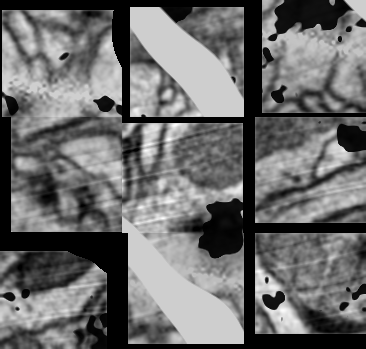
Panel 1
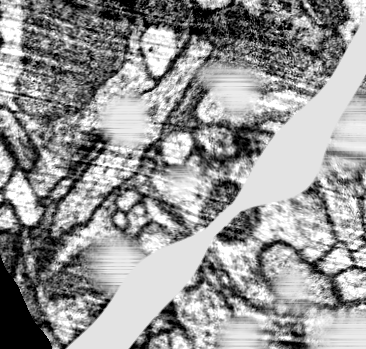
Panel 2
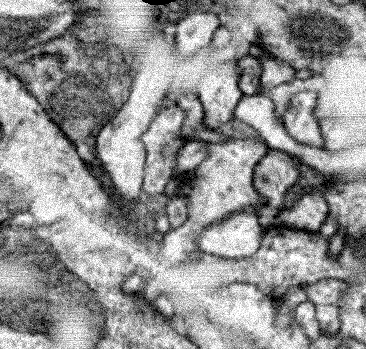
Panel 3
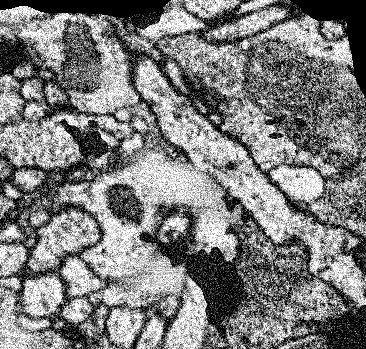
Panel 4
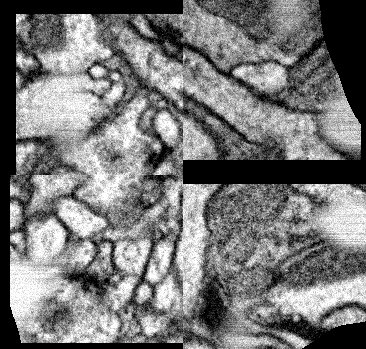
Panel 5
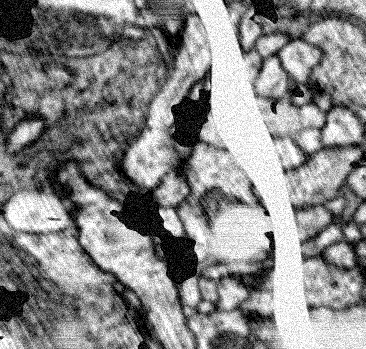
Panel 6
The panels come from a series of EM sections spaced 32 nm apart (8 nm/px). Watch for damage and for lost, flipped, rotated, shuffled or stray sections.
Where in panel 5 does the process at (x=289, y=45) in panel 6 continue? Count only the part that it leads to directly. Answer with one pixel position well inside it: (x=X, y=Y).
(x=115, y=297)

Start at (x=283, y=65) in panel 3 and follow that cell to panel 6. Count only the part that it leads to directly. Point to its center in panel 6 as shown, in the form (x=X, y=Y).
(x=312, y=116)

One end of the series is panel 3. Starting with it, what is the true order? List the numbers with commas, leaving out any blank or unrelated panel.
3, 1, 5, 4, 2, 6

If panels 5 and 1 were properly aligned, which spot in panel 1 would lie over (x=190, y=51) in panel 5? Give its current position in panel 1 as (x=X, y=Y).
(x=273, y=200)

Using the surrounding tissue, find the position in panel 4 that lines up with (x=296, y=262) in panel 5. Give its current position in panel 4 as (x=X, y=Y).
(x=297, y=348)

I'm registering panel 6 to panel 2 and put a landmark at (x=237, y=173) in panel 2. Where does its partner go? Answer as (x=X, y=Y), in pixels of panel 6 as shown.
(x=203, y=186)

